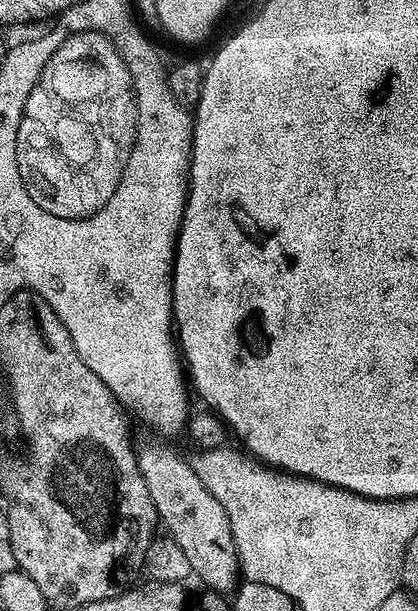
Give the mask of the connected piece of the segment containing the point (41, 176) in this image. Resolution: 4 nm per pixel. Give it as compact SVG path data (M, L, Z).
M76 32L74 35L68 36L66 42L62 42L62 46L58 50L54 50L54 54L46 62L34 90L30 90L30 98L26 98L22 122L16 128L18 174L30 194L30 198L34 198L34 202L38 202L38 206L44 213L67 220L85 220L86 217L93 216L95 212L102 210L102 206L106 206L106 202L110 202L110 198L114 198L114 190L118 190L118 182L122 178L124 167L132 153L132 141L135 138L136 94L132 91L132 79L118 50L110 42L110 38L102 35L101 32Z

